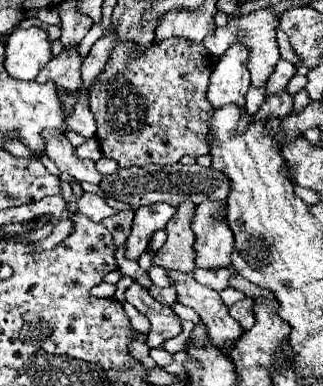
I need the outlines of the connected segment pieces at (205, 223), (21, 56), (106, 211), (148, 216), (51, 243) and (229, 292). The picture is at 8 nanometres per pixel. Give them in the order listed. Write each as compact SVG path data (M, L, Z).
M204 201L204 205L196 207L196 267L230 267L234 237L227 221L216 219L220 211L226 211L226 201Z
M42 27L14 29L6 39L6 69L14 79L32 81L52 59L52 43Z
M82 193L80 197L72 195L68 201L68 211L70 213L84 213L90 221L102 221L108 215L114 215L116 211L96 193Z
M164 203L140 207L134 217L134 229L126 241L126 245L128 245L126 257L136 261L146 251L146 245L150 243L152 235L158 229L164 229L166 221L170 221L174 215L176 215L176 207L164 205Z
M68 217L68 219L62 219L60 225L56 225L56 229L52 231L52 235L50 235L48 239L38 241L38 243L34 243L32 247L36 247L36 249L52 249L52 247L60 245L70 233L72 233L72 219Z
M226 287L226 289L220 293L220 297L222 297L222 301L224 301L228 307L232 307L235 302L244 299L245 295L237 289Z

